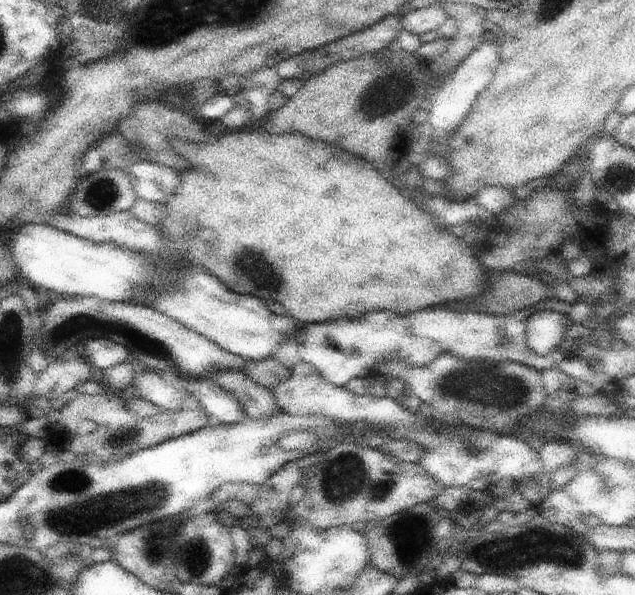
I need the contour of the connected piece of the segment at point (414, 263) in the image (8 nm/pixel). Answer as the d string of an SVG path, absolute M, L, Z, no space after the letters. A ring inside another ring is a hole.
M241 130L221 134L205 142L189 142L181 138L171 138L169 144L173 150L183 156L189 162L189 168L179 173L179 188L175 194L165 200L167 216L159 226L161 234L178 253L194 267L202 267L205 271L217 276L225 286L233 292L250 295L263 300L273 298L281 302L289 312L291 318L306 324L323 324L327 320L339 320L339 318L359 318L367 312L377 310L391 310L395 314L411 314L419 312L423 308L433 308L439 304L447 304L453 300L461 301L467 298L481 296L489 290L489 282L485 276L485 268L479 262L479 257L474 254L473 248L459 236L443 230L427 210L423 210L409 198L405 198L393 183L386 179L367 160L355 156L350 152L333 146L324 140L311 140L299 133L283 133L281 136L265 132L251 132Z

